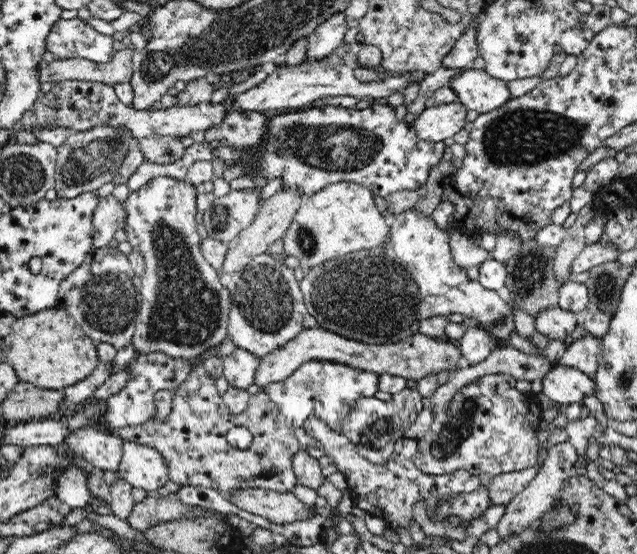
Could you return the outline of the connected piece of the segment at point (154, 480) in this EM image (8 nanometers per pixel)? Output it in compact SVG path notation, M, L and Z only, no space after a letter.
M133 441L122 443L122 459L117 473L135 488L143 488L149 494L154 494L170 480L161 453L152 446Z

